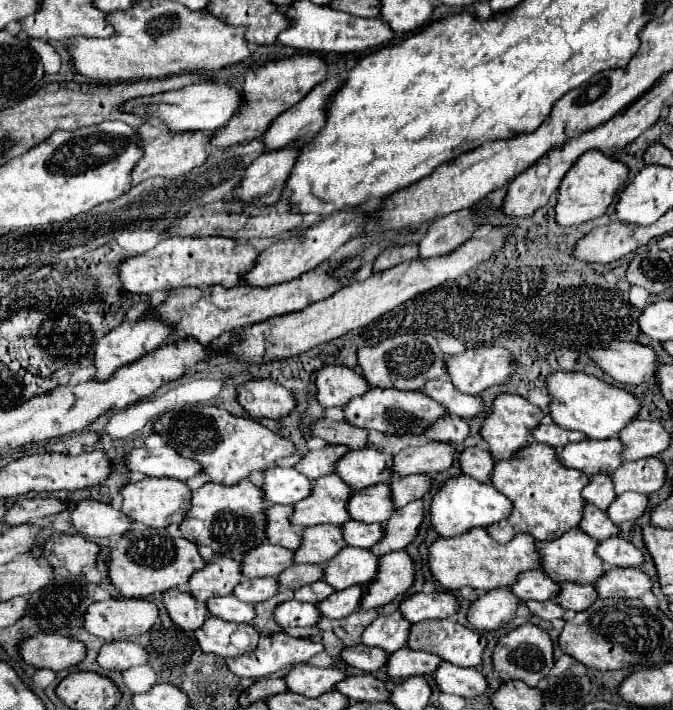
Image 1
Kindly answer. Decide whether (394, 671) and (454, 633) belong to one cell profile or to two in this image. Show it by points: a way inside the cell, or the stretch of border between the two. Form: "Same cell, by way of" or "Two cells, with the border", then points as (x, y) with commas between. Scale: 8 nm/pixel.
Two cells, with the border (407, 646), (409, 647), (409, 649), (414, 649), (415, 651), (425, 651), (425, 653), (432, 653), (438, 655), (442, 659), (442, 661)

